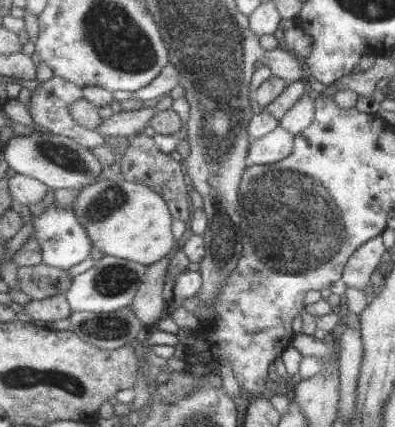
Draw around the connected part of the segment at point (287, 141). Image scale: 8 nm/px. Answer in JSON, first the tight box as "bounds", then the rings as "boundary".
{"bounds":[248,125,295,165],"boundary":[[[281,125],[251,143],[248,157],[254,165],[268,164],[287,158],[295,147],[295,137]]]}

